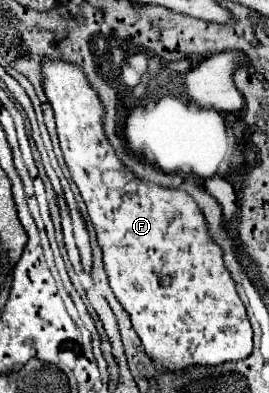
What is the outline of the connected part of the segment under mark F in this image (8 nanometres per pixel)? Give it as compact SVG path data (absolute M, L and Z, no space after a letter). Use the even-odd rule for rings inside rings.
M44 62L42 72L44 92L56 116L56 130L64 162L86 202L90 220L94 224L96 238L102 248L108 284L116 300L130 314L146 354L156 366L176 372L192 364L216 366L222 362L248 358L252 352L252 328L246 318L246 308L236 294L234 280L222 262L222 250L210 238L204 216L196 202L182 190L162 188L138 180L120 160L116 160L114 148L108 144L102 128L102 102L78 66L70 62Z

